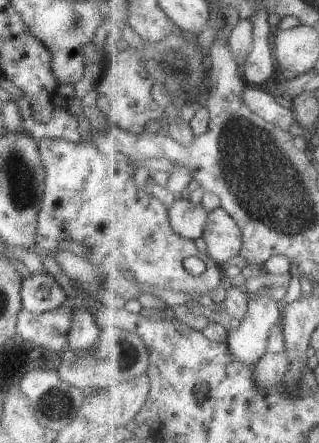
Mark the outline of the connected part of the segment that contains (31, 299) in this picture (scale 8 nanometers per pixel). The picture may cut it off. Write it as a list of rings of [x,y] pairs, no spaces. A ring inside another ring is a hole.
[[[22,270],[21,300],[25,311],[41,315],[66,304],[66,293],[48,273],[30,274]]]

